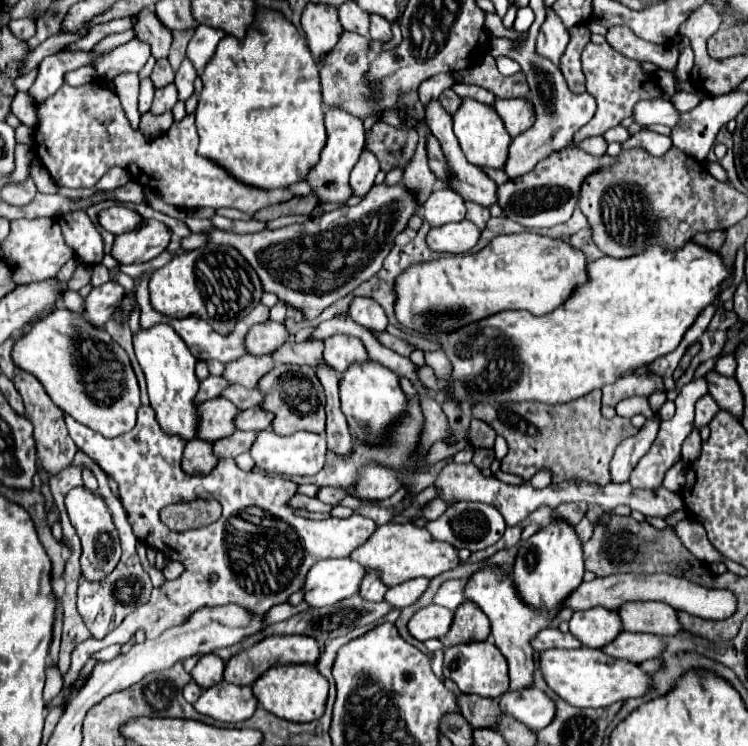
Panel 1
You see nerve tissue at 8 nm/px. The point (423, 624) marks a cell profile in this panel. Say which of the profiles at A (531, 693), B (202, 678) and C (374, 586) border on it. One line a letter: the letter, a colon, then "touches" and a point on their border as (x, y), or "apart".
A: apart
B: apart
C: apart

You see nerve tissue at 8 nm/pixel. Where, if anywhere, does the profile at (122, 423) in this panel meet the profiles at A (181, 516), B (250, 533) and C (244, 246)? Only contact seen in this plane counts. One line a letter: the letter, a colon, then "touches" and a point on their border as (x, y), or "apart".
A: apart
B: touches (98, 431)
C: apart

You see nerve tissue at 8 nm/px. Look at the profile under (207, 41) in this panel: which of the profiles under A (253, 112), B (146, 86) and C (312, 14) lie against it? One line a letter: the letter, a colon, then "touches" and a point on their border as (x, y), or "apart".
A: touches (213, 54)
B: apart
C: apart

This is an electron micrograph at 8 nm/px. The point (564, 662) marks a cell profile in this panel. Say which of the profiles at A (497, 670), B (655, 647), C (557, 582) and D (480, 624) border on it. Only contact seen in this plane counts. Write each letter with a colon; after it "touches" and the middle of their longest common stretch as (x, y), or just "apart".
A: apart
B: touches (618, 657)
C: apart
D: apart

